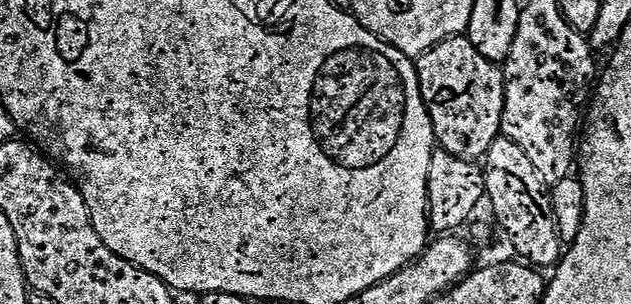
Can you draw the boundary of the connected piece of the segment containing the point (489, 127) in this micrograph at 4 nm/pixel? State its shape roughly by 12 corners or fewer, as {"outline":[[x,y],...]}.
{"outline":[[470,37],[429,52],[442,143],[494,147],[508,115],[503,68]]}

